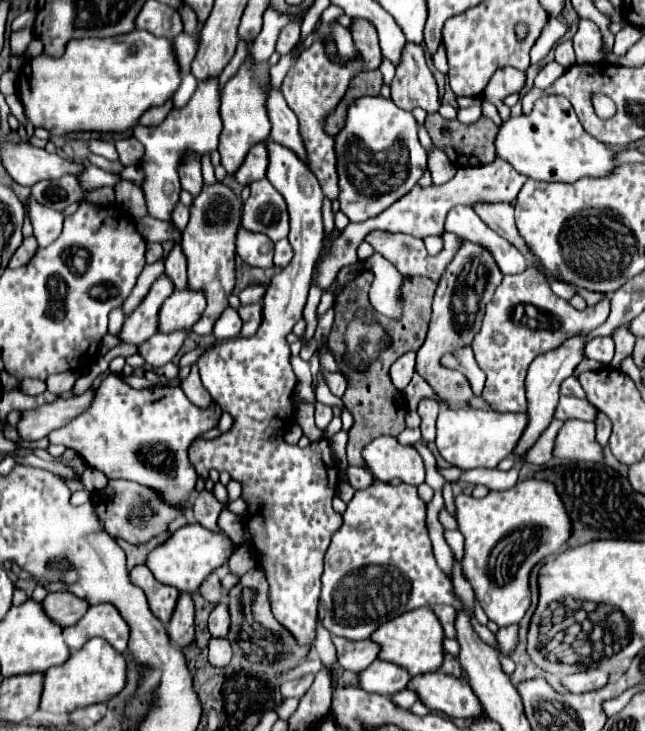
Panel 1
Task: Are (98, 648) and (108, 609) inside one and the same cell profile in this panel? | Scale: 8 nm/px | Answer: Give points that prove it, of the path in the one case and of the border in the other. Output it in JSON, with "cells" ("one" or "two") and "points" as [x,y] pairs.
{"cells":"two","points":[[71,652],[81,649],[90,639],[93,639],[94,637],[101,637],[102,639],[105,639],[117,652],[120,652],[122,654]]}

